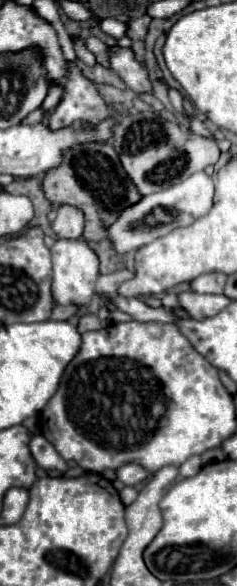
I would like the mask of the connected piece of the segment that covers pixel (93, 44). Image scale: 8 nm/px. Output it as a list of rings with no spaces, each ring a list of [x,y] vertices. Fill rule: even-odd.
[[[89,36],[87,40],[85,40],[85,46],[87,46],[87,50],[91,50],[95,56],[97,56],[97,62],[101,64],[101,66],[109,66],[109,58],[107,58],[107,46],[99,40],[99,38],[95,38],[95,36]]]

